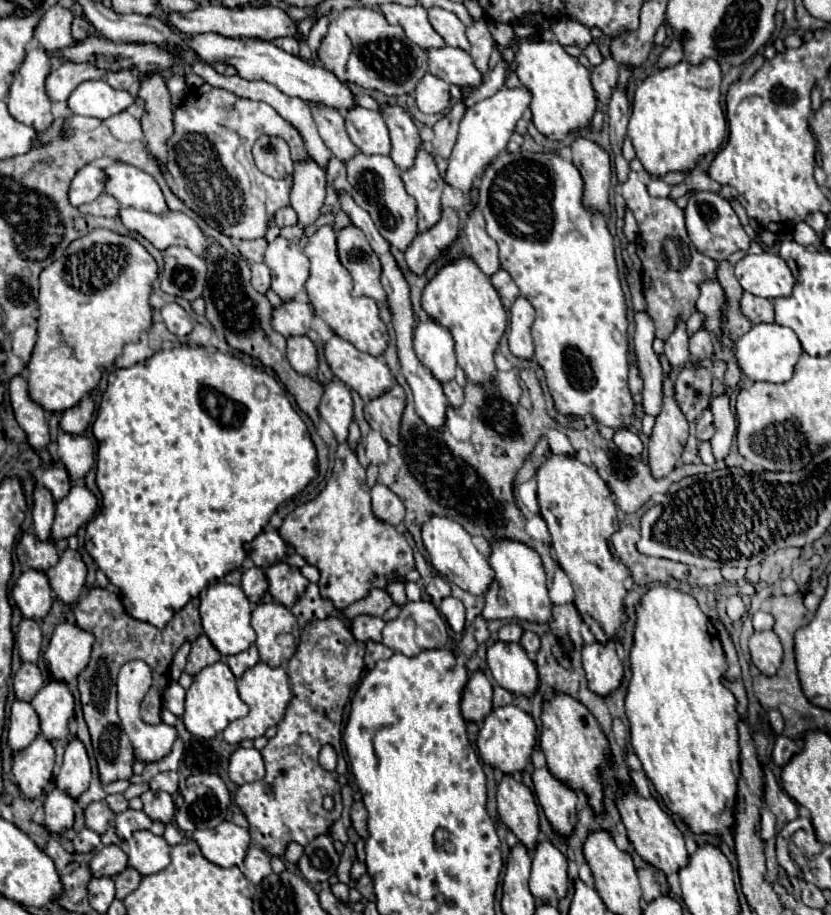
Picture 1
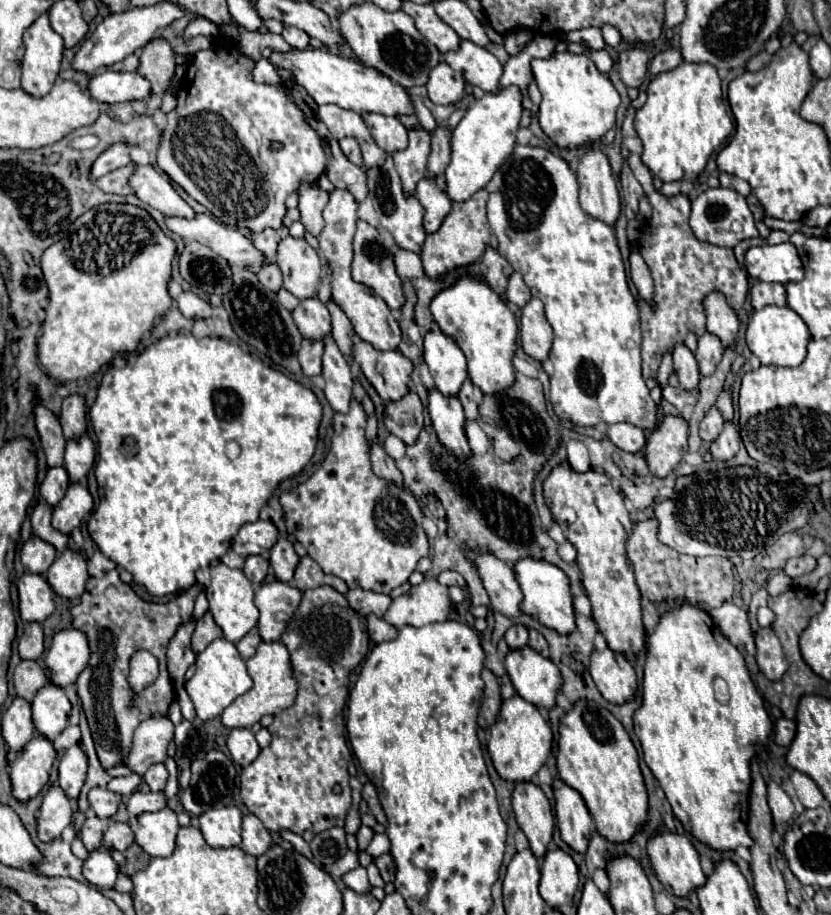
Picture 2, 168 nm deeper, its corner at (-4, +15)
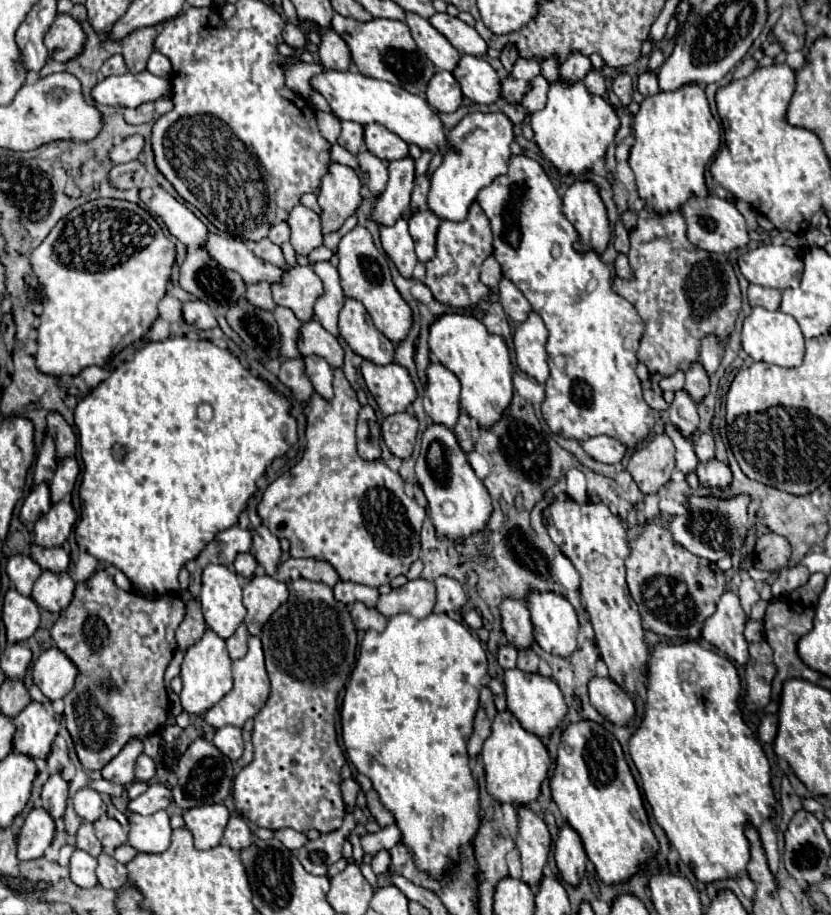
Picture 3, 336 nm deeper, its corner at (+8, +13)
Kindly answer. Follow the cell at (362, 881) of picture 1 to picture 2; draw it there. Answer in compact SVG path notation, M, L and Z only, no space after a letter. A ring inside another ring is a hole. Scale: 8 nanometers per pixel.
M390 853L376 857L376 865L378 865L380 875L382 875L382 879L384 879L386 883L388 883L388 881L394 881L394 877L396 877L396 865L394 865Z

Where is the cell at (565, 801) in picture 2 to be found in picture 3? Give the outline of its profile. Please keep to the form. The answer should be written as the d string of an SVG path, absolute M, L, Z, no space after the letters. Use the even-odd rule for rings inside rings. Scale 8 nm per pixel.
M564 823L558 831L558 839L554 841L554 859L566 883L578 885L586 871L586 853L580 835Z

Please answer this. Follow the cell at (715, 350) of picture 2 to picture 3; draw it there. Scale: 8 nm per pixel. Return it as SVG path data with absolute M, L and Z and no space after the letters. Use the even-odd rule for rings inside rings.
M696 361L690 365L690 369L686 371L686 385L684 389L692 395L692 399L698 403L704 399L704 395L708 393L710 385L708 385L708 375L704 371L704 367Z

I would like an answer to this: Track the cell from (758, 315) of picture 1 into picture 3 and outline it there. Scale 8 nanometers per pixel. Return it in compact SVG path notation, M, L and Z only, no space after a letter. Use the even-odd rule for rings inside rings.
M750 285L748 287L748 303L752 307L764 307L770 311L776 311L780 307L780 291L778 289L768 289L760 285Z

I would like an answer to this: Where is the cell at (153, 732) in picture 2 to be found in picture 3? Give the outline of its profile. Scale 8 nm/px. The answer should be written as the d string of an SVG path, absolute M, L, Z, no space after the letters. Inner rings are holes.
M130 739L124 749L108 763L108 767L102 769L102 777L108 781L116 781L122 785L128 785L134 781L134 765L138 755L144 753L142 739Z

